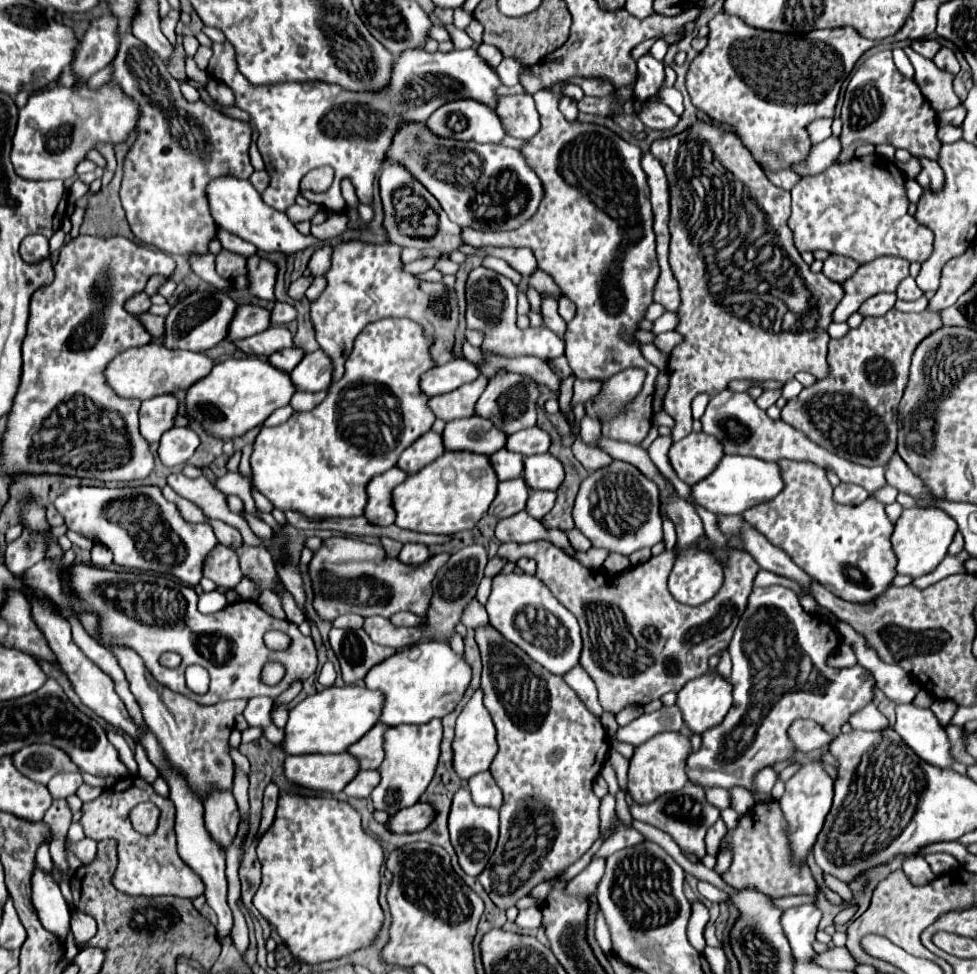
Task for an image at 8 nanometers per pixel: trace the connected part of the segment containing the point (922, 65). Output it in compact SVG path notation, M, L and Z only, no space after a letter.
M903 49L915 69L915 81L923 91L923 97L929 101L929 105L937 113L945 109L953 109L961 103L955 91L953 91L953 75L947 71L941 71L935 67L931 59L919 57L913 49Z

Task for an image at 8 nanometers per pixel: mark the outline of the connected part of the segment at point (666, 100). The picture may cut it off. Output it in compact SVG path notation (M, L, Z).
M663 87L659 91L659 103L667 105L671 111L675 111L677 117L683 115L683 103L681 103L681 93L673 87Z

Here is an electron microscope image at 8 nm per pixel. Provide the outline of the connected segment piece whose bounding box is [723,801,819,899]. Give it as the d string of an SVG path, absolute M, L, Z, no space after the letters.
M759 803L749 813L743 815L737 829L727 833L723 839L723 847L731 845L733 863L729 871L723 873L725 881L737 889L759 889L767 893L767 897L787 897L787 895L815 895L819 891L817 881L807 865L795 863L791 857L791 847L787 841L787 821L783 821L783 813L779 803Z

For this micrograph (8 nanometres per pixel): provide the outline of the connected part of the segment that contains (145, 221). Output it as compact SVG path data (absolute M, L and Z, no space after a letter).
M119 33L119 51L113 67L113 79L141 109L139 137L127 153L119 191L133 235L169 255L207 253L207 243L215 239L217 225L209 213L205 187L211 177L215 179L223 173L249 179L253 173L249 163L251 125L221 115L203 101L185 101L167 65L131 33Z

